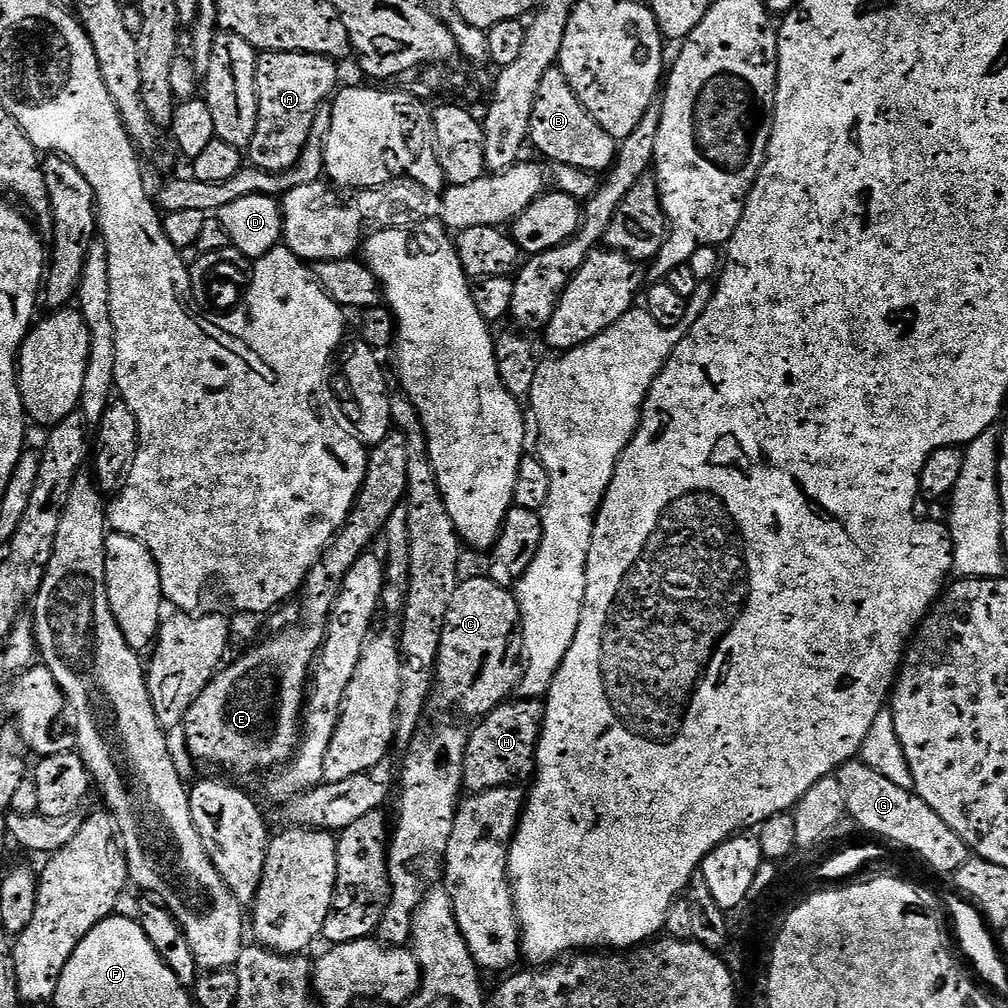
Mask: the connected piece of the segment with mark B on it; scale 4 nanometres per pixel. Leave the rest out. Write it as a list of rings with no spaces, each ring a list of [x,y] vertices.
[[[558,66],[546,70],[538,86],[538,98],[534,98],[534,114],[530,118],[530,144],[548,160],[557,165],[579,168],[581,172],[604,174],[616,162],[618,141],[582,106],[574,94],[566,74]]]

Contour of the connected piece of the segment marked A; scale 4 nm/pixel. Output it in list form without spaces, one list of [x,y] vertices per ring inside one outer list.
[[[261,52],[256,61],[258,122],[256,133],[246,149],[246,160],[253,168],[285,172],[295,166],[308,139],[320,108],[333,99],[341,83],[337,61],[322,54],[301,52]]]

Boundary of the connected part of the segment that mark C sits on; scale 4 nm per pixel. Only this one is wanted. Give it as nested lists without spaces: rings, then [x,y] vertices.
[[[486,574],[461,579],[454,590],[442,642],[436,659],[434,696],[444,704],[456,704],[464,716],[483,718],[521,687],[526,649],[515,591],[495,584]]]

